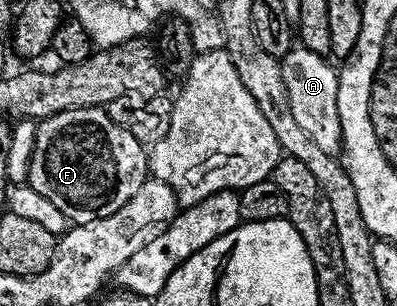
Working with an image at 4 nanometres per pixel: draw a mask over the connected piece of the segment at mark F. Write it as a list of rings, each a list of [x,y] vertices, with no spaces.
[[[105,107],[73,108],[72,110],[64,110],[60,114],[52,114],[47,120],[37,121],[35,146],[31,154],[28,183],[31,188],[36,190],[36,194],[44,194],[44,198],[48,198],[48,202],[54,203],[56,210],[60,210],[65,214],[67,221],[74,224],[87,224],[93,220],[108,218],[108,214],[116,214],[116,210],[120,210],[120,206],[124,206],[124,202],[128,202],[128,198],[132,198],[132,194],[136,194],[136,190],[140,190],[140,186],[146,179],[148,179],[147,149],[136,138],[132,138],[132,134],[128,134],[128,130],[124,130],[124,126],[112,122],[112,118],[106,113]]]

